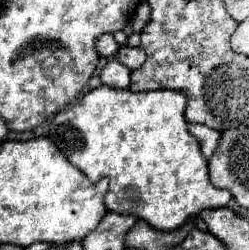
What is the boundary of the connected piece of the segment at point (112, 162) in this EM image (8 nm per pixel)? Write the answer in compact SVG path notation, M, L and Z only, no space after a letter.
M101 84L55 114L49 126L49 138L89 180L97 182L99 178L109 178L105 204L111 212L133 214L159 230L179 228L189 216L197 216L205 208L227 206L231 200L231 192L215 188L209 180L207 160L201 154L199 142L187 130L183 114L185 100L185 94L179 90L133 92Z

